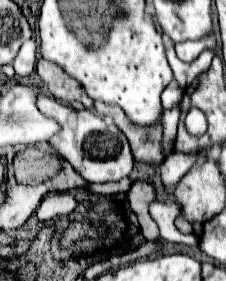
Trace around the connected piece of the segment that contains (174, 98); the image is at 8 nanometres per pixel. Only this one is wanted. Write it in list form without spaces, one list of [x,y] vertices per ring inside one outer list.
[[[173,82],[173,84],[167,86],[167,88],[163,90],[163,94],[161,94],[161,104],[163,104],[163,108],[169,110],[169,108],[177,106],[177,104],[181,102],[181,96],[183,96],[183,90],[179,88],[177,82]]]

